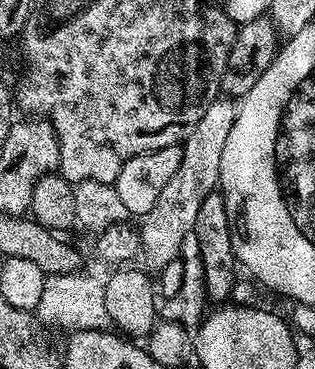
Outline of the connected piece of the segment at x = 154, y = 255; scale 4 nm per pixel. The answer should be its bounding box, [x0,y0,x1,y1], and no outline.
[138,96,239,272]

